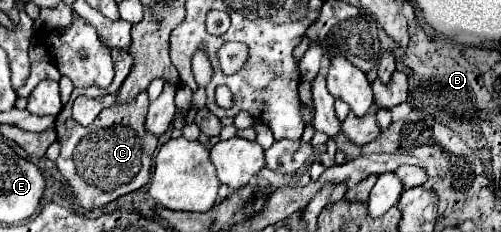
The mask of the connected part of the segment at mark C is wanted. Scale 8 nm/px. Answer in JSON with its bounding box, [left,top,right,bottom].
[56,49,158,211]

